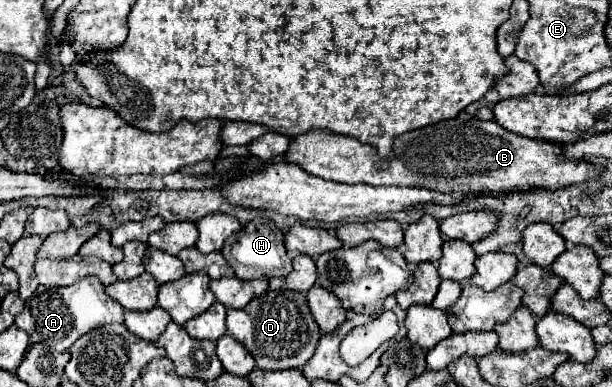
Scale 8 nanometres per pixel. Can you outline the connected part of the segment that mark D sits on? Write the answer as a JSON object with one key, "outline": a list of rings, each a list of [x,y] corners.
{"outline":[[[268,289],[256,297],[246,309],[228,309],[228,333],[240,341],[256,361],[256,367],[268,371],[276,369],[302,369],[314,353],[314,345],[320,339],[320,329],[312,321],[306,295],[292,291]]]}

